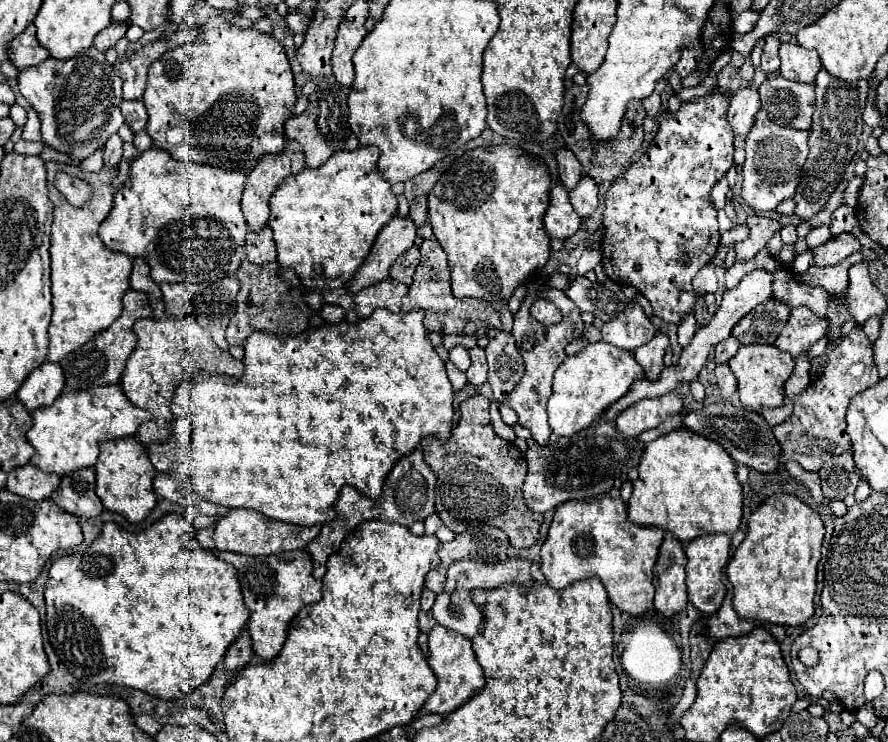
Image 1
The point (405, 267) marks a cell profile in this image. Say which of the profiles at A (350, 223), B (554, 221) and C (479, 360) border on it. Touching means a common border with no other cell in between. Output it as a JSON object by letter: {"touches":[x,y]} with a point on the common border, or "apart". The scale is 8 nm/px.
{"A":"apart","B":"apart","C":"apart"}

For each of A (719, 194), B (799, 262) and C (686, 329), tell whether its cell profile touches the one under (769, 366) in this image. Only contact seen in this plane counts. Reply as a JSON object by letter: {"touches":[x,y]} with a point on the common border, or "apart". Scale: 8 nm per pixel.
{"A":"apart","B":"apart","C":"apart"}

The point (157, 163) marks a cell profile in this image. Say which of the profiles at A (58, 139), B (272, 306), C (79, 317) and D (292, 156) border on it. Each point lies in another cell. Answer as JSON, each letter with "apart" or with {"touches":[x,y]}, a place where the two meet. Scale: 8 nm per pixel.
{"A":"apart","B":{"touches":[239,266]},"C":{"touches":[101,238]},"D":{"touches":[240,203]}}

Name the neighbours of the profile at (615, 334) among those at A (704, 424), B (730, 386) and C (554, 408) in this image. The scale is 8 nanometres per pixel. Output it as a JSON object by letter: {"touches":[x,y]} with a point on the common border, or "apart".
{"A":"apart","B":"apart","C":{"touches":[616,346]}}

